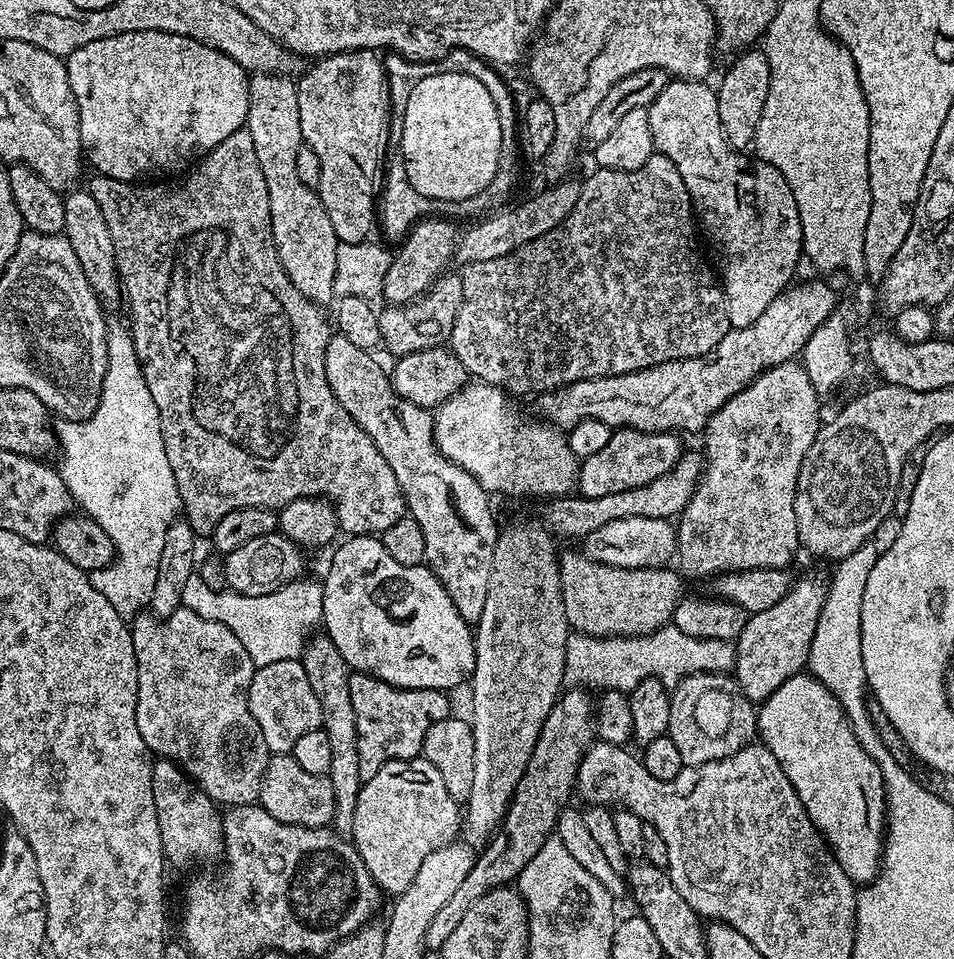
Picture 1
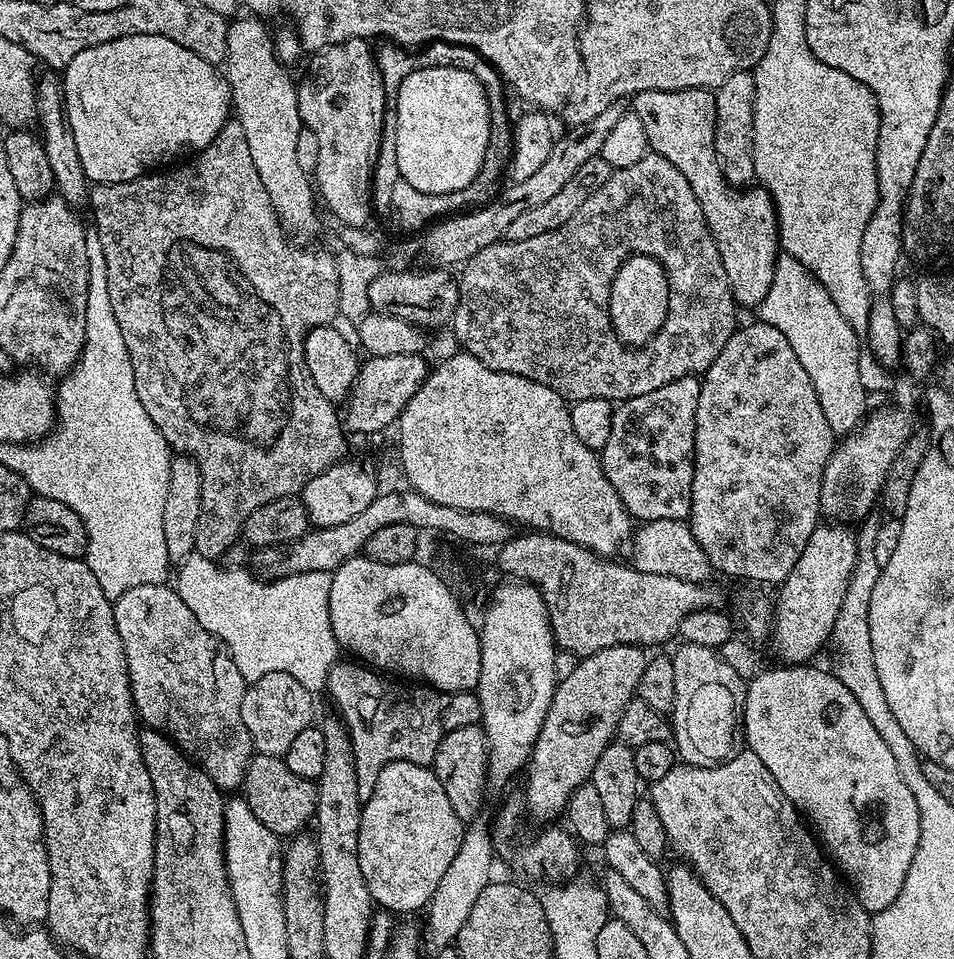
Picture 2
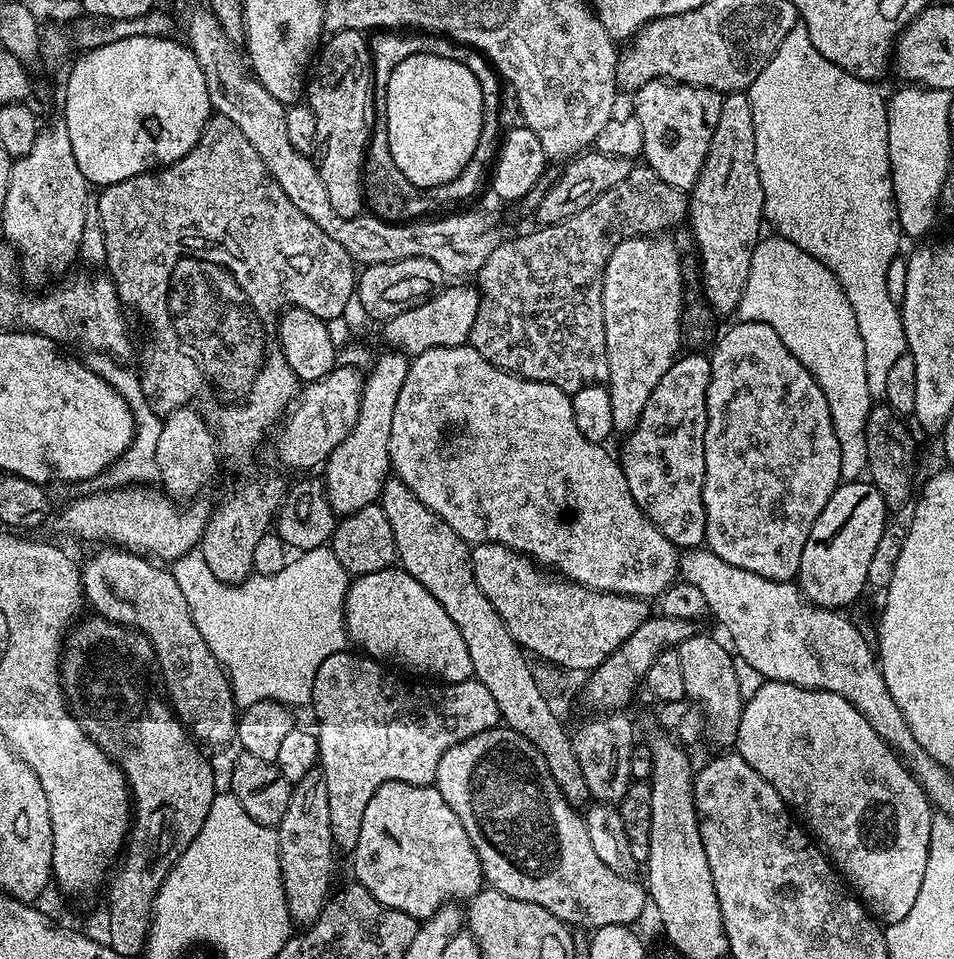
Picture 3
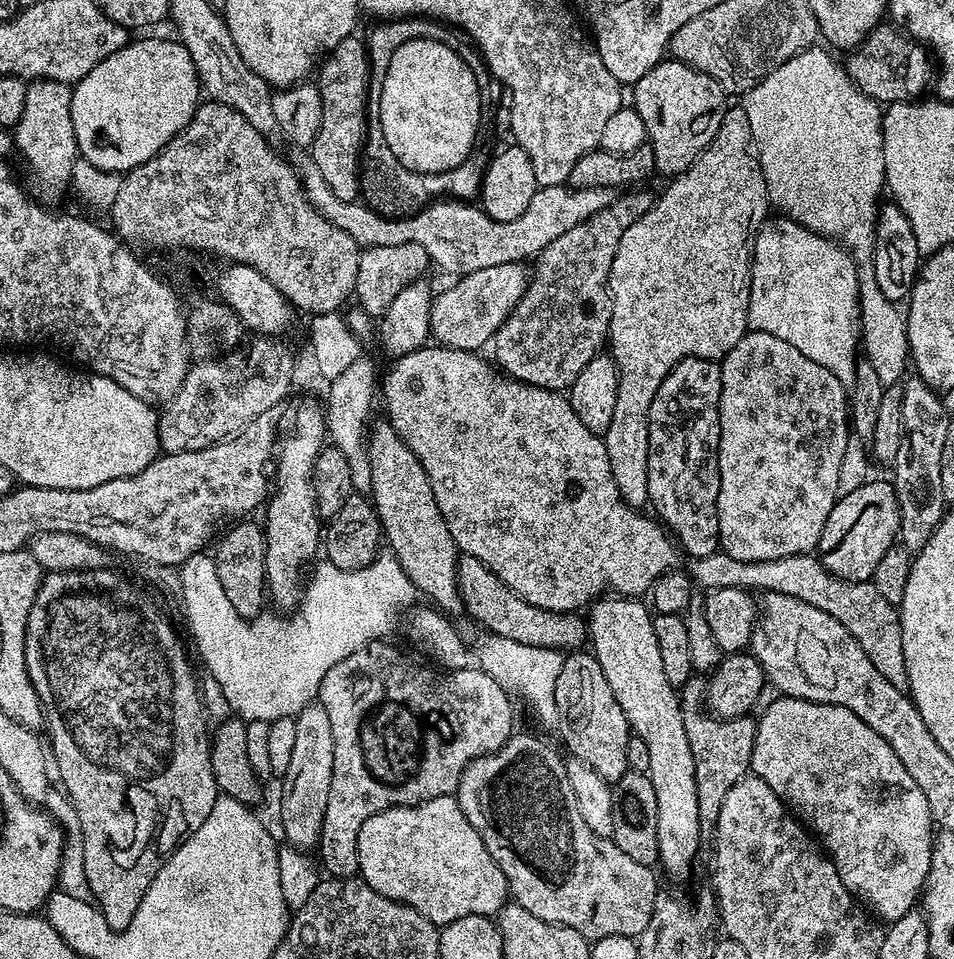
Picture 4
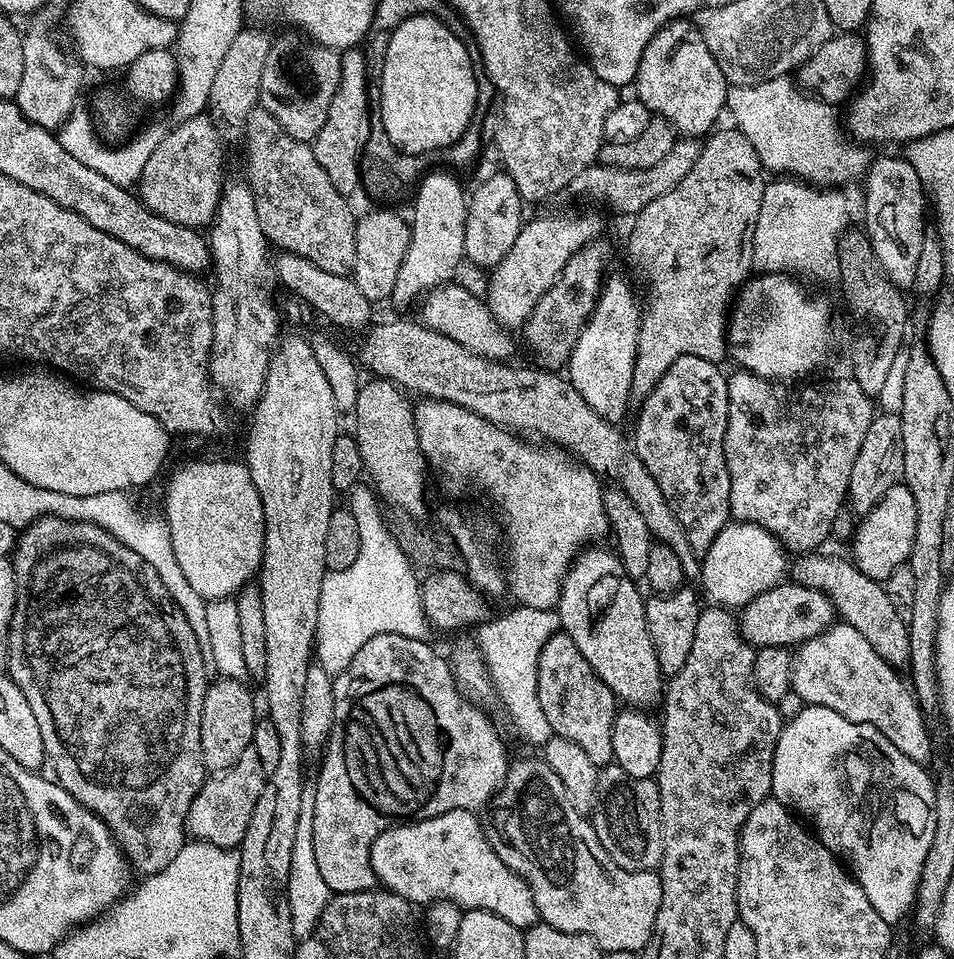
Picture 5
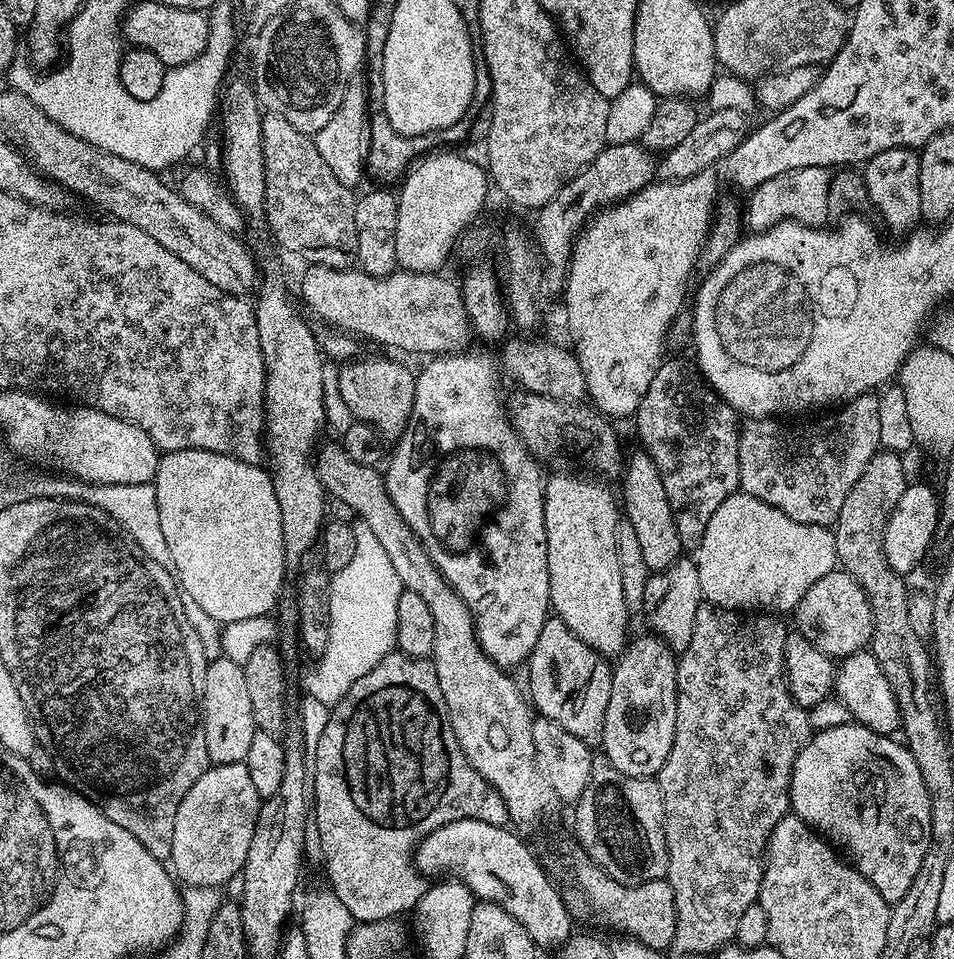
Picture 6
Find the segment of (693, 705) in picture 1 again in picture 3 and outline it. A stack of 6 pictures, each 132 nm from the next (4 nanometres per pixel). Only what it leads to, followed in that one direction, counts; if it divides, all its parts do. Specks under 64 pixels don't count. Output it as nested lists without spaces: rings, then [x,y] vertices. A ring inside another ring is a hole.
[[[697,634],[679,644],[676,653],[682,662],[686,697],[691,703],[697,704],[704,714],[707,739],[712,739],[716,744],[732,746],[738,738],[738,722],[742,718],[745,699],[738,690],[733,653],[725,648],[714,637]]]

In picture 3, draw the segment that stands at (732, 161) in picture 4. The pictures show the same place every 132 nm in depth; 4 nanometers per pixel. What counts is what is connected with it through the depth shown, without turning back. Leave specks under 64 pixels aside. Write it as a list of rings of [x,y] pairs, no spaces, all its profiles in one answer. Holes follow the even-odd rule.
[[[747,91],[729,92],[724,96],[722,114],[718,114],[718,126],[714,126],[712,141],[708,143],[706,162],[701,166],[696,184],[688,196],[686,221],[687,227],[692,227],[692,236],[700,251],[700,264],[704,267],[703,295],[717,313],[735,313],[739,309],[742,290],[750,274],[750,258],[754,254],[754,246],[762,239],[760,224],[764,223],[764,195],[754,158],[754,110],[748,101]],[[664,234],[631,236],[629,240],[624,240],[619,244],[614,250],[614,254],[610,254],[610,262],[606,262],[604,281],[602,282],[602,310],[604,311],[604,333],[606,334],[606,362],[608,363],[606,387],[610,394],[610,414],[613,415],[613,433],[616,434],[627,434],[632,431],[633,426],[640,420],[640,415],[646,406],[646,402],[650,402],[650,394],[654,394],[658,382],[662,382],[662,374],[666,374],[666,370],[670,370],[674,357],[681,351],[679,348],[680,336],[682,340],[682,309],[686,303],[686,295],[684,296],[684,272],[680,269],[680,252],[676,249],[675,242],[667,240],[668,238]]]

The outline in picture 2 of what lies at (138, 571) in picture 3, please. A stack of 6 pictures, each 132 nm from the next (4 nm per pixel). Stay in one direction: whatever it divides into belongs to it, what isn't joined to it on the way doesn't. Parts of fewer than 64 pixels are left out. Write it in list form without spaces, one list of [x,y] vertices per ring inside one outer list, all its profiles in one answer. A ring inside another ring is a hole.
[[[167,583],[134,586],[134,590],[126,590],[126,594],[115,597],[112,613],[114,614],[114,626],[118,630],[118,638],[122,638],[122,646],[126,654],[128,677],[132,683],[132,705],[136,707],[137,717],[147,727],[163,732],[169,740],[180,747],[181,752],[185,754],[191,753],[200,767],[203,768],[205,774],[215,782],[217,788],[221,790],[227,790],[227,788],[239,789],[243,785],[244,775],[248,769],[249,762],[252,761],[254,749],[252,739],[242,722],[242,714],[240,713],[246,681],[242,678],[242,674],[238,674],[238,666],[234,666],[234,658],[228,653],[228,645],[221,642],[214,634],[210,634],[210,630],[206,630],[202,626],[202,622],[198,622],[198,618],[194,618],[194,614],[190,614],[190,606],[186,606],[186,602],[182,602],[179,591]]]

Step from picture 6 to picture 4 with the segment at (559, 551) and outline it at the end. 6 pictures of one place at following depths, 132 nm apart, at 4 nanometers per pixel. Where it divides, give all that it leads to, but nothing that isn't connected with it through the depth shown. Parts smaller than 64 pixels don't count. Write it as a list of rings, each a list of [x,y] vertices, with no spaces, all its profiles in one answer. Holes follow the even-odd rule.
[[[608,594],[597,599],[587,612],[586,636],[590,644],[592,640],[590,651],[598,666],[602,666],[602,674],[606,674],[606,682],[610,682],[614,698],[618,706],[622,706],[622,714],[626,714],[629,729],[635,736],[642,738],[642,742],[646,742],[646,750],[650,754],[652,764],[648,767],[647,774],[650,786],[654,786],[654,799],[658,801],[659,867],[664,867],[665,874],[674,883],[680,884],[692,876],[692,867],[695,866],[696,855],[700,852],[702,827],[698,786],[694,778],[694,754],[690,754],[690,742],[686,738],[681,693],[674,686],[670,686],[670,681],[666,678],[662,667],[662,654],[658,651],[658,638],[654,638],[653,613],[643,599]]]

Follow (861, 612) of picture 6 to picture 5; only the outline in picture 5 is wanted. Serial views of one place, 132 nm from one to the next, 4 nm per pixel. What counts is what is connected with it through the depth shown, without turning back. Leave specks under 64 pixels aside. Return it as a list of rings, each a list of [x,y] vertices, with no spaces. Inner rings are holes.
[[[781,582],[741,607],[738,623],[740,635],[757,649],[788,648],[825,632],[834,623],[834,609],[826,593],[795,582]]]

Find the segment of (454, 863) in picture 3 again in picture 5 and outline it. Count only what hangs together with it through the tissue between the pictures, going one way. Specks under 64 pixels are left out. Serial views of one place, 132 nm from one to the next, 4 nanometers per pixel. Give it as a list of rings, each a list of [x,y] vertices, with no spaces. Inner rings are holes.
[[[459,808],[458,810],[450,810],[446,814],[438,814],[434,818],[426,818],[425,820],[413,820],[411,822],[401,822],[394,825],[393,828],[387,828],[382,834],[378,834],[378,838],[374,838],[374,842],[370,846],[370,866],[374,866],[374,874],[377,881],[387,891],[398,894],[409,904],[413,906],[429,906],[435,904],[436,901],[448,901],[455,904],[461,910],[473,908],[474,910],[486,910],[490,914],[498,914],[498,918],[506,918],[506,922],[510,922],[510,926],[527,930],[533,924],[540,920],[540,915],[534,904],[534,894],[530,894],[530,886],[526,886],[526,882],[518,874],[514,874],[514,870],[510,870],[506,866],[506,862],[502,862],[502,858],[498,858],[498,854],[494,854],[494,850],[488,841],[488,835],[484,832],[484,824],[476,821],[477,813],[467,808]]]

